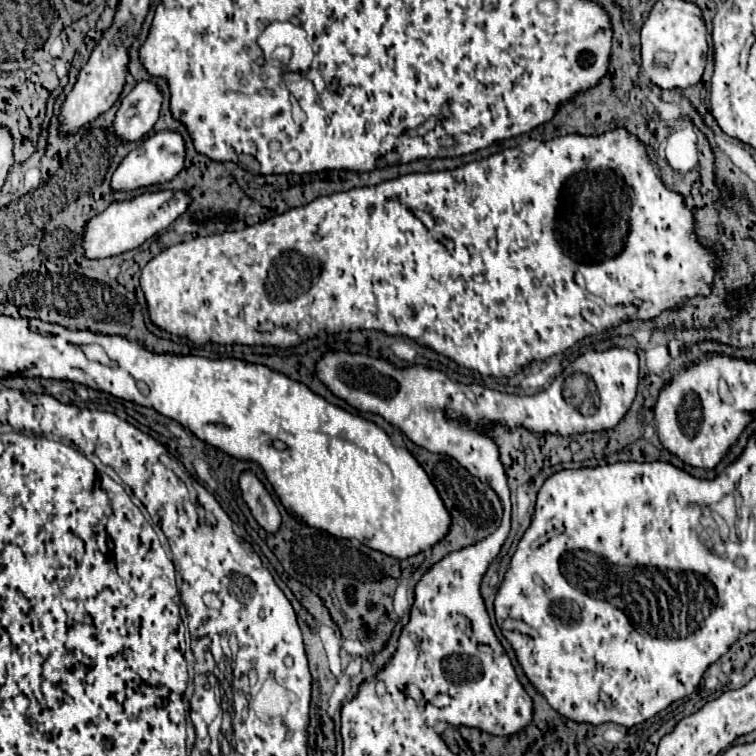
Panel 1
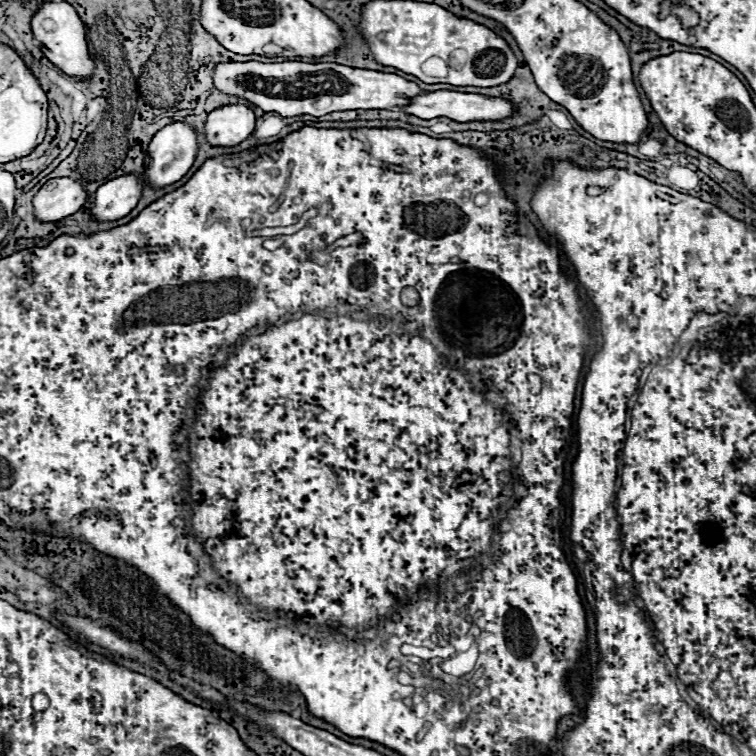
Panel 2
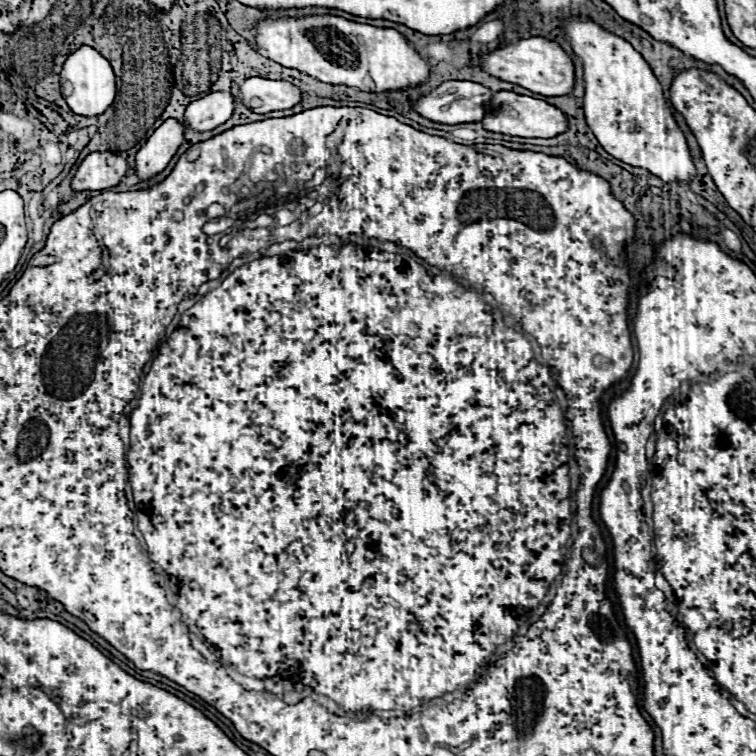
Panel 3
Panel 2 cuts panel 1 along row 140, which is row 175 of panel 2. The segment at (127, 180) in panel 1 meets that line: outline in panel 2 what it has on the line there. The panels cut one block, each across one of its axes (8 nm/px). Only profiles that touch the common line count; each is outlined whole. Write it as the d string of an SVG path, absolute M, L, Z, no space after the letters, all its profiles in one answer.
M174 122L170 126L164 126L148 144L148 152L144 160L144 182L152 188L164 188L178 182L194 164L196 150L198 150L198 138L194 128L190 128L184 122Z

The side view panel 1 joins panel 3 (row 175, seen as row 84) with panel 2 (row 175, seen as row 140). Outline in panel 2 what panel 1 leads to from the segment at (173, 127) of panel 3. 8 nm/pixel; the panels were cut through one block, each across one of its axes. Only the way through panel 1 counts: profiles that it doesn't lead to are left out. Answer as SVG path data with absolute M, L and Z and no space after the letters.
M126 174L102 184L94 192L94 206L90 214L98 222L114 222L136 208L142 192L142 180L136 174Z

